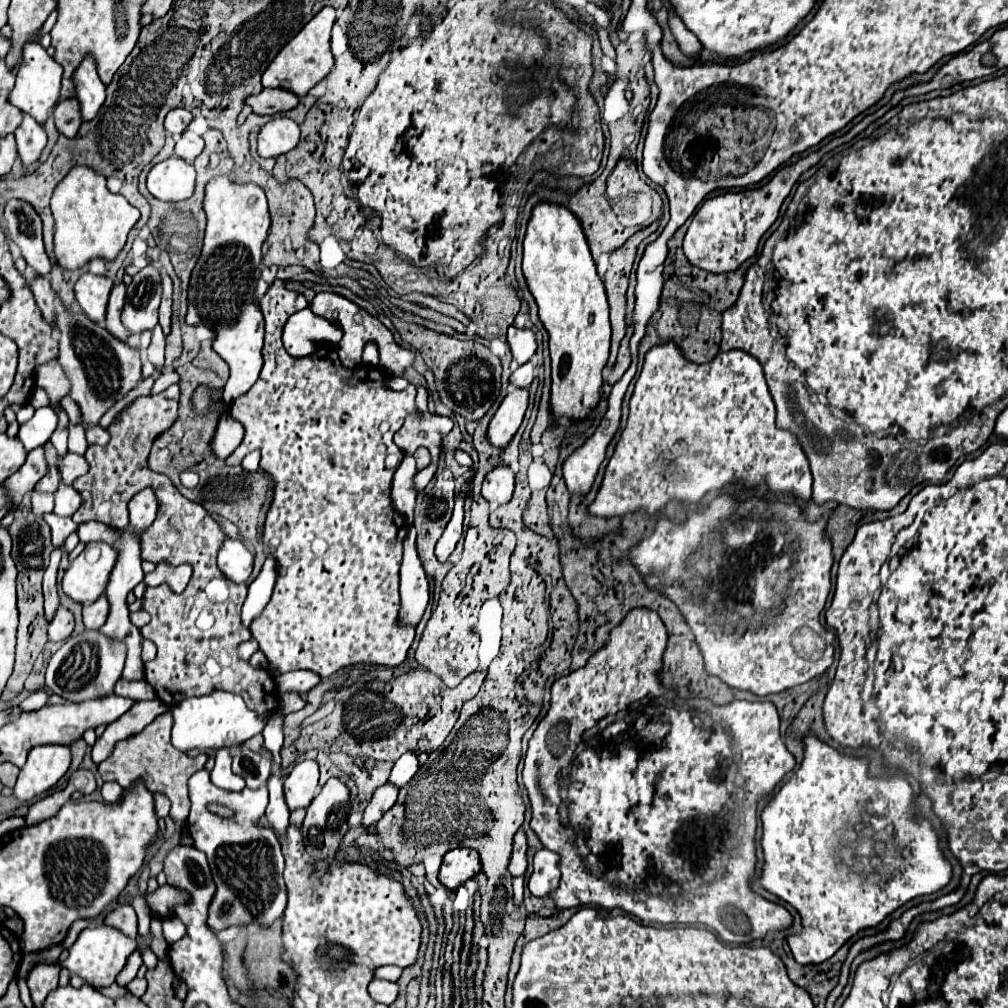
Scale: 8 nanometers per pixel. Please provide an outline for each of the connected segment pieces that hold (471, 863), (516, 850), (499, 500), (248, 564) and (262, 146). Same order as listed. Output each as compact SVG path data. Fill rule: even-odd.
M456 848L444 856L438 878L448 890L456 890L466 880L474 878L478 872L480 872L478 852L470 848Z
M522 830L516 832L514 836L514 846L512 846L512 856L510 856L510 864L508 864L508 872L510 876L522 876L526 872L526 834Z
M498 466L494 468L482 484L482 496L494 504L494 506L502 506L508 504L514 492L514 474L508 466Z
M226 536L218 550L218 568L234 584L244 584L252 574L252 552L240 542Z
M272 118L258 132L258 154L262 158L276 158L290 152L300 140L300 126L292 118Z

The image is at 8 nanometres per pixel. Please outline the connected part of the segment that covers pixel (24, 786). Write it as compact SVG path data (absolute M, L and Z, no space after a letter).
M36 746L30 750L26 764L20 768L14 796L26 804L34 796L48 792L68 770L70 748L66 746Z

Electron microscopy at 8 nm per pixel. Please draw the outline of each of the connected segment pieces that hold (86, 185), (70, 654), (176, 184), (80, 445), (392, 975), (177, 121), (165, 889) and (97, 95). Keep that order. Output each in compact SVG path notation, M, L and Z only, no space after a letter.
M72 168L68 176L58 184L50 202L54 214L54 254L56 262L64 270L76 270L86 266L94 258L114 260L126 244L130 228L140 218L140 212L128 204L120 194L112 194L106 188L106 178L92 168Z
M98 630L82 632L80 636L68 638L64 646L52 654L46 668L46 686L66 702L78 704L94 698L104 698L114 692L114 684L118 682L124 668L124 656L124 644L106 640L106 636L102 636Z
M170 156L148 172L148 190L158 200L178 202L186 200L194 192L196 184L196 170L190 162Z
M70 422L68 432L70 432L70 436L68 436L68 450L74 452L74 454L84 454L86 448L88 448L88 442L86 442L82 424L74 424L74 422Z
M380 966L374 970L374 978L390 980L390 982L396 982L400 974L402 974L402 968L398 968L398 966Z
M174 108L166 114L166 120L164 120L164 128L166 132L170 132L172 136L178 136L186 130L188 122L192 120L192 114L186 110L186 108Z
M172 884L158 886L154 892L146 892L144 898L146 898L146 904L148 904L152 916L156 916L160 920L174 916L178 906L190 904L190 894L182 888L174 888Z
M84 56L80 66L72 74L74 82L74 98L80 102L80 112L84 120L92 120L106 98L106 88L98 76L98 68L94 56Z

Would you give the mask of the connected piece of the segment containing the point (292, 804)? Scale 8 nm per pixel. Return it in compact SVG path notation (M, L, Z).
M304 760L294 766L294 770L284 780L284 794L288 810L308 808L316 796L318 788L318 764L314 760Z

